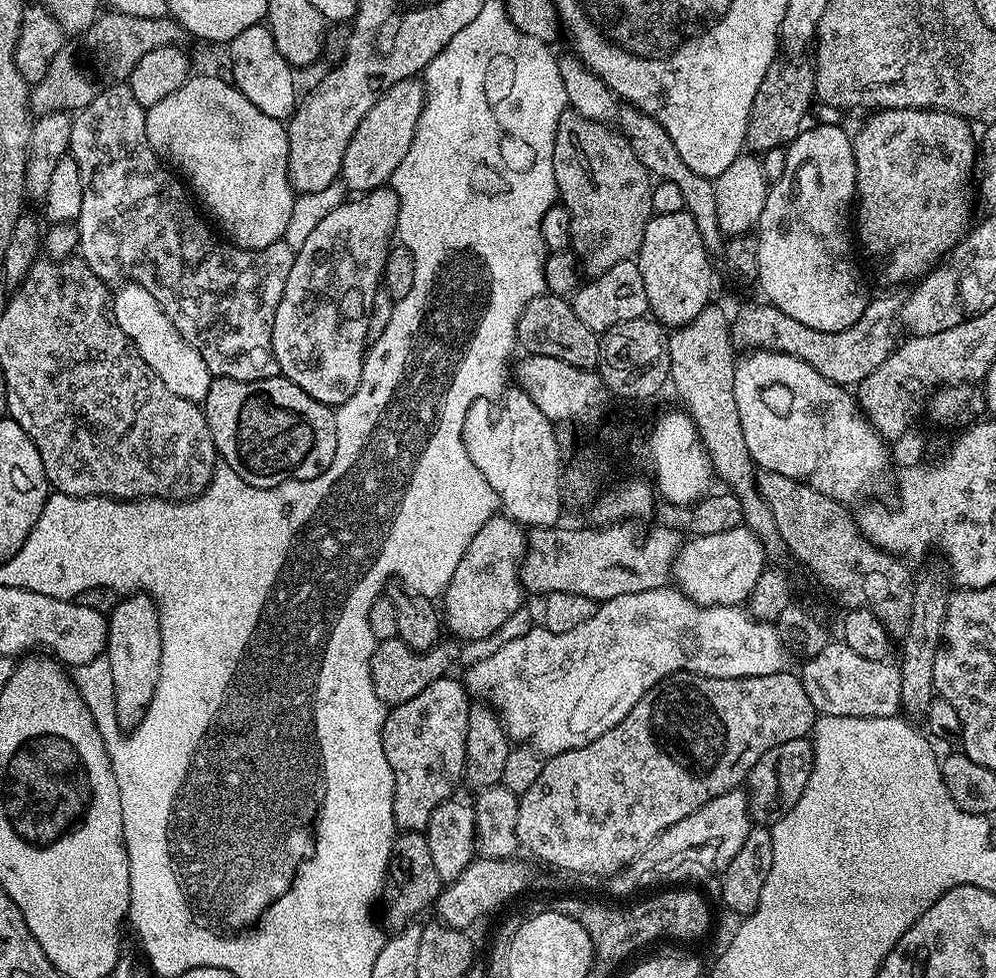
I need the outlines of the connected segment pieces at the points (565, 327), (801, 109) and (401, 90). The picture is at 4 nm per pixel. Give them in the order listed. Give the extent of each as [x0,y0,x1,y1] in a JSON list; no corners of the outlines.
[[516,294,601,370],[746,58,816,154],[340,78,424,193]]

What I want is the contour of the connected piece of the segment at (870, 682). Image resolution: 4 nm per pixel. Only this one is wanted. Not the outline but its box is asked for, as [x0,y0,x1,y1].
[798,642,902,718]

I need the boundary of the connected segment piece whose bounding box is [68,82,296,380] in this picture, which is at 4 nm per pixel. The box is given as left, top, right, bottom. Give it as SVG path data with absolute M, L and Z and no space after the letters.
M123 83L109 84L85 108L80 109L72 116L68 150L72 160L78 162L78 174L82 174L82 210L74 222L74 227L78 237L78 255L81 260L86 262L86 266L90 266L90 270L94 270L94 274L98 274L98 278L102 278L106 282L120 280L116 282L131 282L150 290L150 294L154 294L154 298L158 298L158 302L164 313L170 318L170 322L174 322L178 334L182 334L182 338L186 338L186 342L190 342L190 346L194 346L194 350L198 350L198 354L202 354L202 362L206 362L213 377L225 376L235 380L265 380L271 376L281 375L274 354L272 335L274 334L274 314L278 310L278 302L282 302L282 290L286 290L286 278L290 278L290 266L294 266L294 258L296 257L295 251L290 245L286 244L284 240L279 240L265 248L253 250L238 248L227 239L221 238L219 235L216 237L208 229L209 221L201 215L197 205L190 199L189 189L165 167L160 157L150 146L150 142L146 138L146 110Z

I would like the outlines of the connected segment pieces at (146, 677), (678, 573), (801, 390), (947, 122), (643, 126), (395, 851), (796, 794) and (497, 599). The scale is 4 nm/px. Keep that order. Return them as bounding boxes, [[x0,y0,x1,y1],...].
[[106,594,162,730],[672,526,766,606],[734,350,889,506],[852,108,978,284],[618,106,725,254],[382,831,442,930],[746,738,811,826],[442,514,526,642]]

